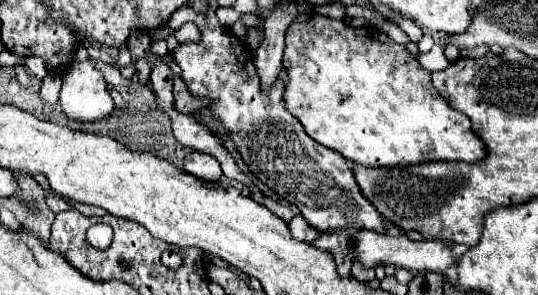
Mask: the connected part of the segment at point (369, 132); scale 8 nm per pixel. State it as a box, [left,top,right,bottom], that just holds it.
[283,16,485,166]

